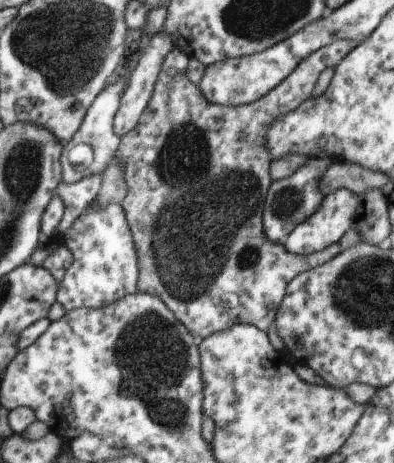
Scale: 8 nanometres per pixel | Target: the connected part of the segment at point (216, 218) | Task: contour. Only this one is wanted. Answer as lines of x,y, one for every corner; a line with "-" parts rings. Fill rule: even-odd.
343,39
332,42
330,45
316,50
304,61
301,61
300,64
297,65
297,68
289,74
283,82
280,82
273,90
265,94
265,96
258,98
255,102
241,106
210,103
205,96
203,96
200,88
187,78
186,72
190,55
186,55
181,49
174,46
164,58
162,70
156,80
156,86
153,89
145,110
141,113
139,122
132,128
131,132
128,132
125,136
120,138
120,145
117,149
115,163
117,161
123,161
126,164
124,177
128,186
128,193
120,205
124,208
126,217
128,218
128,225
130,226
130,231
132,232
135,243
135,250
138,254
139,270
136,290
139,293
158,295
165,303
165,306
167,306
171,312
174,312
175,318
177,318
198,341
216,332
227,330
228,327
232,327
237,323
253,325
268,332
268,328
275,324
276,314
285,296
286,286
289,282
298,274
308,271
324,262
329,262
329,259
337,256
337,254
342,251
342,248
335,243
322,251
300,255
289,252
284,245
267,240
263,232
262,206
265,202
269,185
273,180
270,178
270,162
272,160
266,149
264,132
277,117
281,116
281,114
285,114
290,110
295,110
302,102
305,102
305,100
311,96
311,92
313,92
313,88
315,88
315,82
317,82
319,74
321,74
325,68
335,66
337,62
341,62
343,57
349,54
358,44
359,42
357,41

